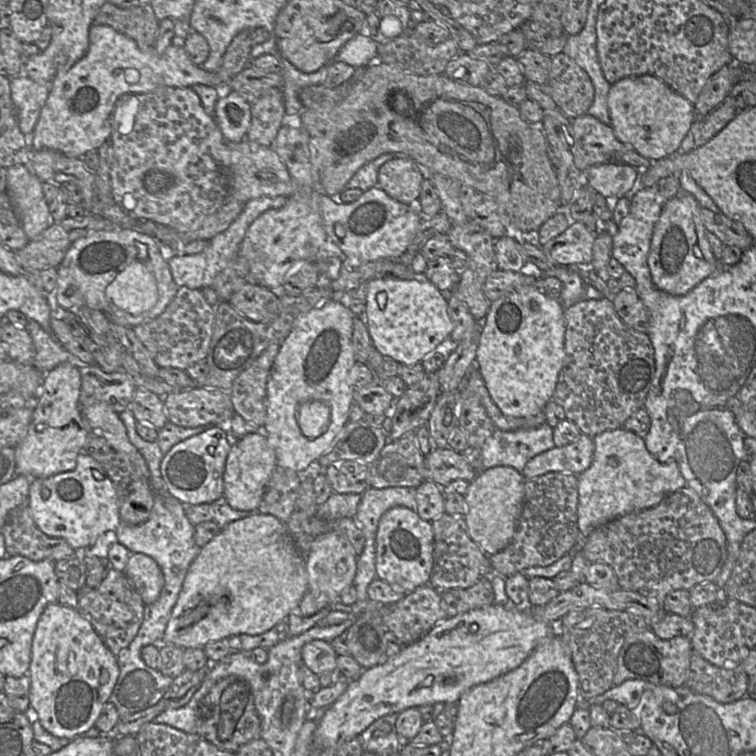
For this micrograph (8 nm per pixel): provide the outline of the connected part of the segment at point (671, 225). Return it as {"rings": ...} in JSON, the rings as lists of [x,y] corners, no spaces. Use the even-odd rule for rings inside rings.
{"rings":[[[680,189],[664,205],[655,224],[647,259],[648,267],[654,285],[670,295],[683,296],[705,278],[728,268],[724,263],[717,262],[711,250],[700,208],[693,195]]]}

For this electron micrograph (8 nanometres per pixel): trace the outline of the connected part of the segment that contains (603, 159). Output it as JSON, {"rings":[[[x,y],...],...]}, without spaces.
{"rings":[[[588,113],[571,119],[571,125],[574,134],[574,163],[580,171],[609,162],[628,164],[644,170],[652,162],[618,140],[611,125],[602,123]]]}

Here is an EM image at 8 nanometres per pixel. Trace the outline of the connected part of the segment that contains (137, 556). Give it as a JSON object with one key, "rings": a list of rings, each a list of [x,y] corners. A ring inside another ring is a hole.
{"rings":[[[131,553],[124,573],[145,605],[158,599],[164,585],[164,577],[153,558],[142,553]]]}

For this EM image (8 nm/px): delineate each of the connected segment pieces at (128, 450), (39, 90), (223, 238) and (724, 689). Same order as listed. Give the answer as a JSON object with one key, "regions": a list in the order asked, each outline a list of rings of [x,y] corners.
{"regions":[[[[106,403],[81,407],[81,414],[90,431],[97,436],[104,437],[115,451],[125,453],[142,474],[150,479],[150,471],[146,461],[130,442],[126,427],[119,418],[119,414],[114,412]]],[[[23,74],[10,78],[20,130],[30,137],[50,94],[50,84],[37,83]]],[[[262,196],[252,199],[244,204],[241,214],[225,231],[209,240],[207,247],[202,252],[194,255],[174,254],[169,257],[168,265],[176,285],[198,290],[212,286],[216,276],[238,255],[239,247],[250,225],[266,210],[281,208],[286,202],[287,198],[284,196]]],[[[692,650],[690,667],[683,686],[720,703],[729,703],[746,696],[749,676],[742,665],[718,667]]]]}

